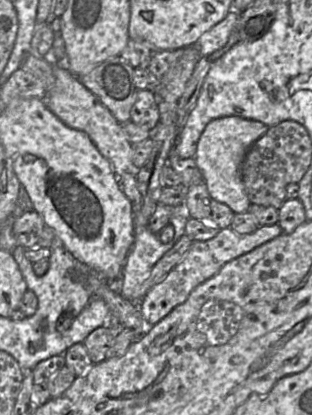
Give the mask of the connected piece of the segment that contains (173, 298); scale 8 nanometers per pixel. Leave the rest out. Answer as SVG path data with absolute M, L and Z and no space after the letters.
M278 223L273 225L260 225L253 233L250 234L239 234L235 232L232 227L227 227L220 229L218 234L212 239L207 241L194 241L185 257L168 273L164 280L152 287L140 302L135 302L139 304L139 310L144 322L148 327L155 326L175 307L183 304L196 287L215 276L225 264L278 237L282 233L283 230Z

